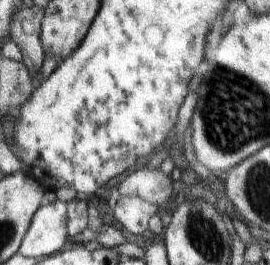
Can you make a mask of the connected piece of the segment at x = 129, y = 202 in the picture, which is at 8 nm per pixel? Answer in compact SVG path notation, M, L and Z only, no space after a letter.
M121 196L113 208L116 220L136 236L149 234L148 220L157 214L158 206L141 198Z

